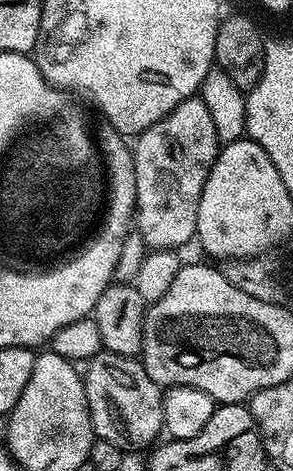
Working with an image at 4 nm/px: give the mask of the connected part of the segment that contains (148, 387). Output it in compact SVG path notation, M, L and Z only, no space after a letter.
M100 351L85 365L83 378L87 406L91 416L91 426L95 428L95 436L98 440L113 443L124 451L130 449L143 449L156 444L158 433L164 432L163 428L163 394L164 390L143 369L142 360L135 357L122 357L116 353Z

